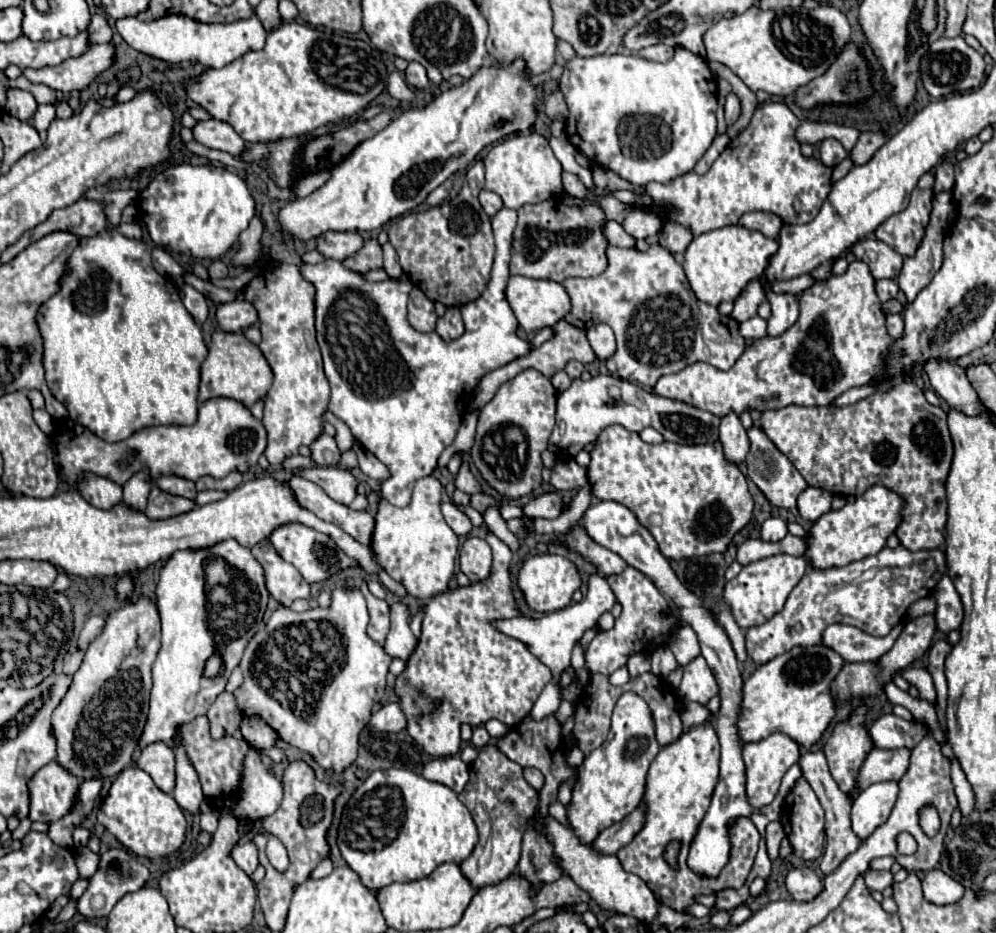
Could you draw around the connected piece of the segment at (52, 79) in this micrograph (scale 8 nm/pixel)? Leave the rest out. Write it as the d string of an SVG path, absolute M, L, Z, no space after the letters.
M112 44L92 46L86 54L78 58L68 58L58 66L44 66L42 70L24 68L22 74L34 82L44 84L52 90L60 90L64 94L72 90L84 90L96 76L100 76L114 60Z

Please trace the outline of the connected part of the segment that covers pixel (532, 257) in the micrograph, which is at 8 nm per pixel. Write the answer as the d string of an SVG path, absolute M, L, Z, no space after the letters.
M550 198L540 204L528 204L518 210L518 226L514 230L514 242L512 242L512 260L510 260L510 274L520 274L534 280L554 280L562 282L572 276L598 276L606 268L606 240L602 238L602 226L606 218L598 206L584 200L584 208L570 208L562 204L560 198Z

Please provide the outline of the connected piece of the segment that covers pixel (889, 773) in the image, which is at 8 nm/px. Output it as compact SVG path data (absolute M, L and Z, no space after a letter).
M874 748L874 750L870 750L870 754L864 758L864 762L858 770L854 790L860 792L876 782L900 780L908 770L908 762L910 762L910 750L906 750L906 748L902 748L902 750Z

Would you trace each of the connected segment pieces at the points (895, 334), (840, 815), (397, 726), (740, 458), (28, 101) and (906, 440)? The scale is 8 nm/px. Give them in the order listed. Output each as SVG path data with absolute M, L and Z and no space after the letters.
M890 314L886 318L886 328L888 328L888 334L892 338L900 338L902 336L902 330L904 330L904 322L902 322L902 316L900 314Z
M820 750L806 752L798 760L798 764L802 766L804 778L808 780L808 784L816 792L816 796L818 796L824 812L826 812L826 850L824 850L824 856L822 856L822 862L820 862L820 870L826 876L826 874L832 874L842 864L842 860L860 846L860 838L850 828L850 806L852 804L850 804L848 796L838 788L838 784L834 782L834 778L830 776L830 770L828 770L826 758L824 758L824 752L820 752Z
M390 702L372 714L368 724L370 728L380 730L380 732L400 732L406 728L406 716L398 702Z
M728 414L722 418L718 440L724 448L724 458L728 462L732 462L732 464L744 462L748 448L750 448L750 440L748 440L748 434L746 434L746 430L740 424L740 418L736 414Z
M12 88L8 90L8 102L6 102L6 112L22 122L30 122L38 104L34 100L34 96L26 90L18 90L18 88Z
M898 380L894 386L890 388L882 388L882 390L876 390L872 396L852 404L852 406L846 406L846 408L834 408L834 406L812 406L812 408L802 408L802 406L786 406L782 410L768 410L762 414L762 432L774 442L774 446L796 466L796 470L804 476L804 480L808 482L808 486L814 486L814 488L820 488L820 490L826 490L834 496L862 496L864 490L868 490L870 486L886 486L888 490L894 490L904 506L902 506L902 520L896 528L896 536L900 538L900 542L908 548L908 550L922 550L922 548L940 548L944 550L946 542L944 542L944 528L946 528L946 490L944 490L944 484L946 484L946 478L948 478L948 472L950 472L950 464L952 464L952 454L954 454L954 446L952 446L952 438L948 434L948 424L946 424L946 412L940 408L940 406L932 406L926 398L924 398L924 392L910 380Z

